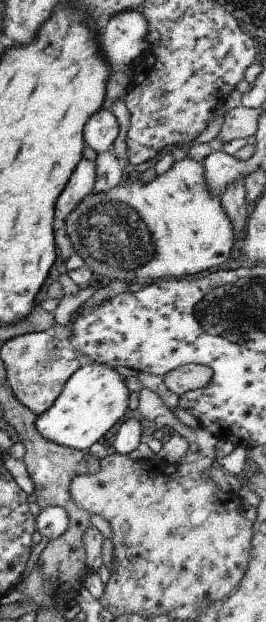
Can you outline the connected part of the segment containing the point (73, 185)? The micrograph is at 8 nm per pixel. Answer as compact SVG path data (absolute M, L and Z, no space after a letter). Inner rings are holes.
M86 159L79 160L79 164L75 166L75 170L71 172L65 188L61 190L61 194L57 197L54 206L53 229L62 228L63 220L69 216L69 212L73 212L73 208L85 198L89 196L93 190L95 182L95 163Z

